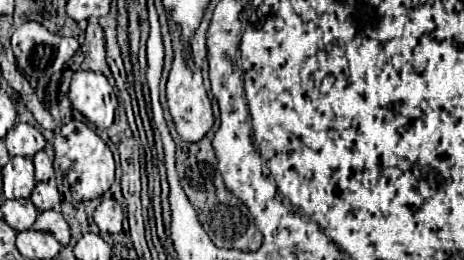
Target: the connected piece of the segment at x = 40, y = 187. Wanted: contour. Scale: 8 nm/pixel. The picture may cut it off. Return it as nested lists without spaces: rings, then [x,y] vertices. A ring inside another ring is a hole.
[[[36,183],[30,201],[36,205],[38,211],[46,211],[46,209],[60,211],[60,193],[54,183]]]

